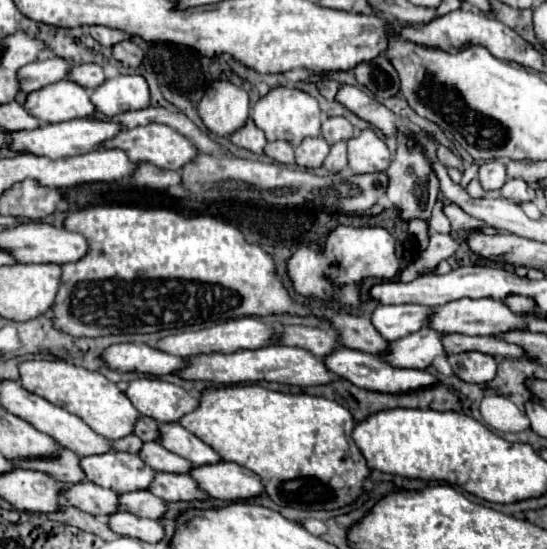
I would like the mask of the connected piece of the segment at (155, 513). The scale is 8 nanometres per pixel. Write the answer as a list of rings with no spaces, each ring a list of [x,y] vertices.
[[[134,490],[118,494],[120,508],[126,512],[132,512],[136,516],[146,516],[152,520],[160,520],[160,516],[166,512],[166,502],[162,498],[156,498],[148,490]]]

